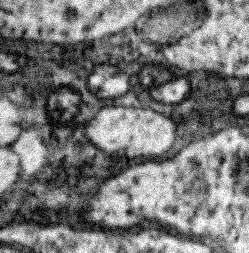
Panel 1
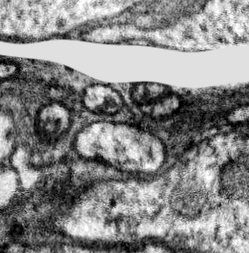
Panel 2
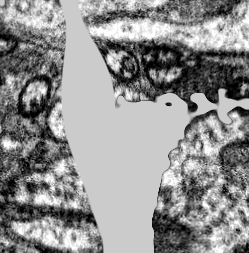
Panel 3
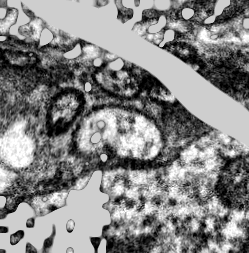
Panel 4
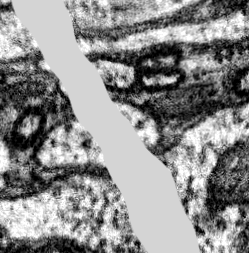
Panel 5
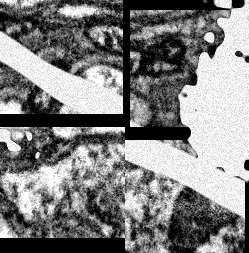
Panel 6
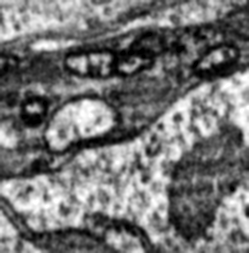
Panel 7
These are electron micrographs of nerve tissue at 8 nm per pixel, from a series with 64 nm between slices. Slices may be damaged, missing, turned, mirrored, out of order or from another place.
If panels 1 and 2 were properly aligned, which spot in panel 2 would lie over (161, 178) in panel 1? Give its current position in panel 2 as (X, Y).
(158, 193)

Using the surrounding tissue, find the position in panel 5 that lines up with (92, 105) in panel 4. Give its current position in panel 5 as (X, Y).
(59, 119)

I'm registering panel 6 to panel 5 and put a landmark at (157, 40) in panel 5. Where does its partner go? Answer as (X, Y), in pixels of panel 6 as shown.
(161, 33)

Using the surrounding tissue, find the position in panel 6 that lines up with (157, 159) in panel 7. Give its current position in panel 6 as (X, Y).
(152, 187)

